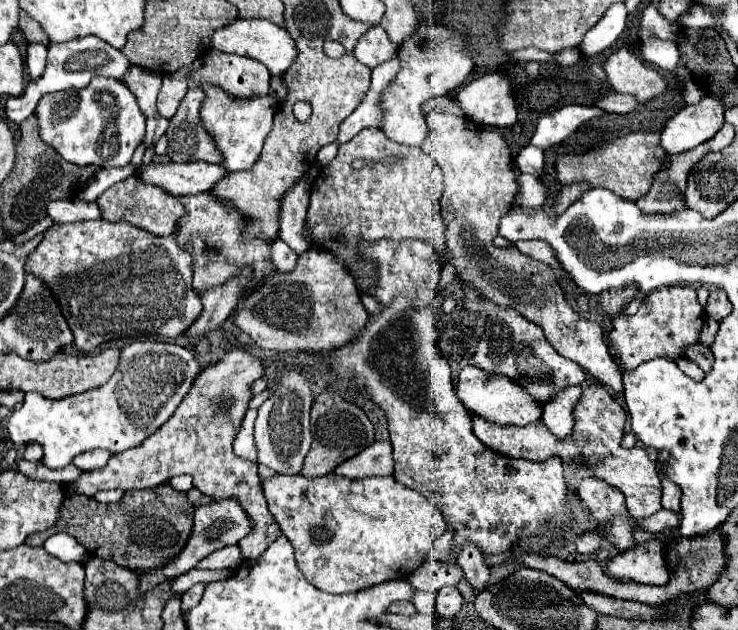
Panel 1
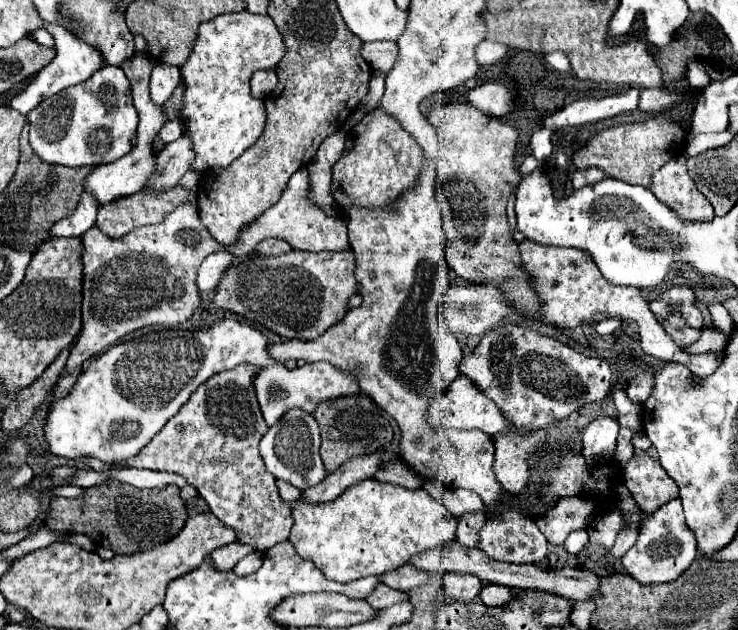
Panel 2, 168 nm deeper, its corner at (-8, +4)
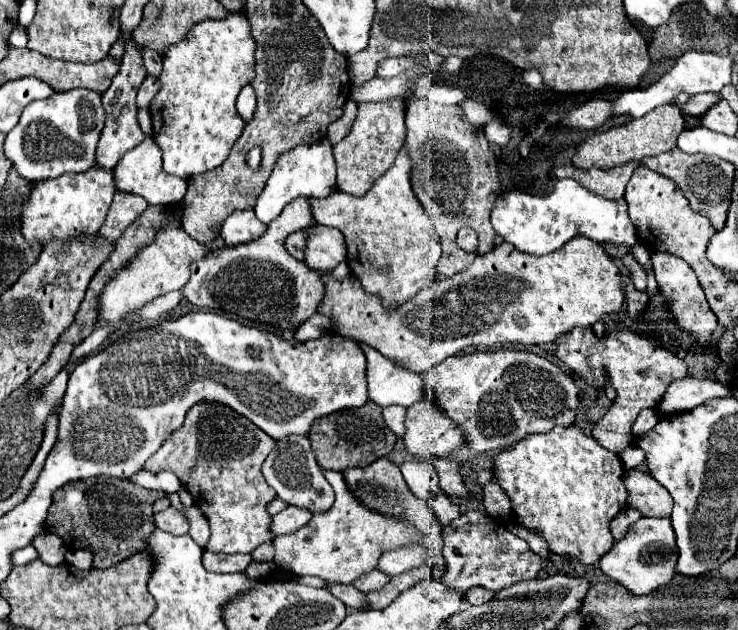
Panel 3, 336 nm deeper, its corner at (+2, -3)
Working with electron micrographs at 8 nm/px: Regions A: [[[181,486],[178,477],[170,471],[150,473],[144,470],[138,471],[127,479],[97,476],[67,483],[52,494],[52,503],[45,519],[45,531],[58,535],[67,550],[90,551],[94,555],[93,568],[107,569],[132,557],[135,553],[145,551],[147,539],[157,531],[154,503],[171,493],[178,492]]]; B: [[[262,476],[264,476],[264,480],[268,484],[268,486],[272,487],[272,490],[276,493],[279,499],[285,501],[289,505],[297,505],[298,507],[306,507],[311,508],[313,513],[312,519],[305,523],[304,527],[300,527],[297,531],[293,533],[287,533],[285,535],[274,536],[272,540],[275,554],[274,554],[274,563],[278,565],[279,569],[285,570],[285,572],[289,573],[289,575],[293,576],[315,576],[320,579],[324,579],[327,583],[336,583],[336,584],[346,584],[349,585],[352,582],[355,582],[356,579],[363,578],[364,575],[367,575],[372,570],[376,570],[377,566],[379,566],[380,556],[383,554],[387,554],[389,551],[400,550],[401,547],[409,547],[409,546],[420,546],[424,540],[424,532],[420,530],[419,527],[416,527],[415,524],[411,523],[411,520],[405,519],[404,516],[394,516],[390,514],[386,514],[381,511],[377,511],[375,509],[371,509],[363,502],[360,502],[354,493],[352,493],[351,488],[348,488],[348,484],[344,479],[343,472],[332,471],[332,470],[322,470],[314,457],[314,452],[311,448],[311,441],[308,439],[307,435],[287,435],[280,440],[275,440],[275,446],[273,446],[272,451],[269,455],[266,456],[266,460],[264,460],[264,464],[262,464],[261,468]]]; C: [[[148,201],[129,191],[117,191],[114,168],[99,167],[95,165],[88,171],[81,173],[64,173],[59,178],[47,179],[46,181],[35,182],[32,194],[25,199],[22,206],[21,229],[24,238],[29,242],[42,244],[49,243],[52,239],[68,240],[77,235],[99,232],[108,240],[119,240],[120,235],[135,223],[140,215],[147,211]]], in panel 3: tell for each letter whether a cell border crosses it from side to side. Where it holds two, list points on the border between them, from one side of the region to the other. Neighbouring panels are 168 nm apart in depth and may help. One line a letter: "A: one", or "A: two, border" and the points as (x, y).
A: two, border (129, 478), (135, 484), (145, 488), (163, 490), (167, 494)
B: two, border (323, 470), (322, 473), (332, 488), (334, 499), (327, 509), (315, 514)
C: two, border (117, 191), (113, 195), (99, 231)

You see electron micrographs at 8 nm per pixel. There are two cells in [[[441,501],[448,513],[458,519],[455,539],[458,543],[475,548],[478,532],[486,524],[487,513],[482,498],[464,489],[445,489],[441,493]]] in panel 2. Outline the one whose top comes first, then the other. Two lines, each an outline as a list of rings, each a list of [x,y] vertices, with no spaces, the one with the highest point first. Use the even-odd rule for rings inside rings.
[[[445,489],[441,493],[441,501],[448,513],[455,517],[461,516],[461,513],[470,511],[486,511],[482,498],[464,489]]]
[[[485,511],[461,513],[461,516],[457,517],[458,526],[455,534],[458,543],[467,546],[467,548],[475,548],[478,542],[478,532],[486,524],[486,518],[487,513]]]

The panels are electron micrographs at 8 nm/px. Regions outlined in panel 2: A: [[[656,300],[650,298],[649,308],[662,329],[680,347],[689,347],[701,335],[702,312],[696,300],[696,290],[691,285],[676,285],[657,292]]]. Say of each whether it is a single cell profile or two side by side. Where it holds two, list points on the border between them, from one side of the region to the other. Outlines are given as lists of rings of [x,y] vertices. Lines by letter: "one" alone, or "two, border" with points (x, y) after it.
A: two, border (658, 320), (671, 313), (678, 313), (690, 326), (700, 329)

